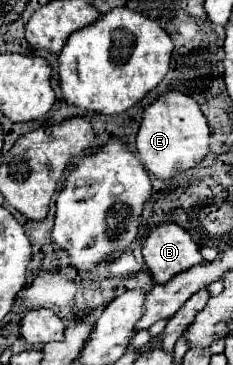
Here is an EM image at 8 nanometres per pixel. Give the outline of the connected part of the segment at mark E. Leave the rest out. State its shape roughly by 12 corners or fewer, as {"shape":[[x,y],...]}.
{"shape":[[167,91],[145,109],[135,145],[159,181],[211,151],[195,99]]}

